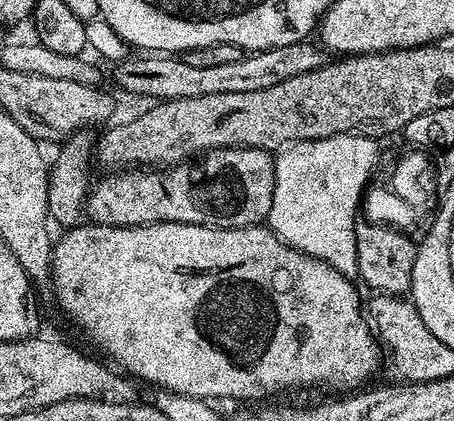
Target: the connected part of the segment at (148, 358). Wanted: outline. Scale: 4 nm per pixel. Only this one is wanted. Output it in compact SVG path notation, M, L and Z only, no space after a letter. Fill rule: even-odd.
M85 221L68 228L63 235L61 240L53 243L51 268L51 284L57 290L58 305L79 330L86 331L114 359L112 362L118 368L126 367L121 369L131 371L129 373L138 380L155 383L156 388L206 401L257 399L260 395L273 395L288 387L317 387L320 383L325 387L357 389L368 384L368 379L380 367L382 370L383 348L375 338L363 299L361 303L361 295L353 284L354 280L339 273L339 269L327 265L327 261L319 261L307 253L288 247L268 226L215 227L203 223L144 223L141 227L106 227L103 223Z

